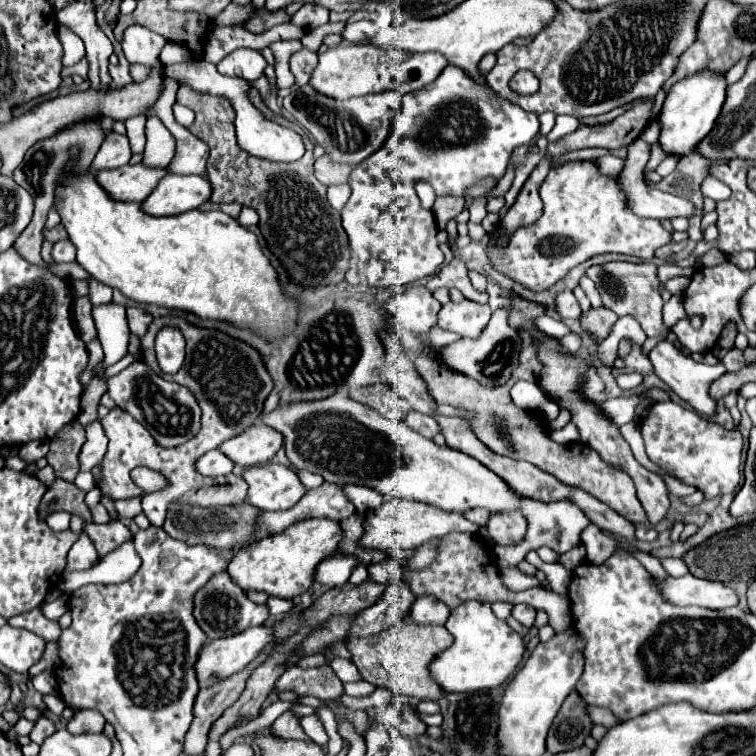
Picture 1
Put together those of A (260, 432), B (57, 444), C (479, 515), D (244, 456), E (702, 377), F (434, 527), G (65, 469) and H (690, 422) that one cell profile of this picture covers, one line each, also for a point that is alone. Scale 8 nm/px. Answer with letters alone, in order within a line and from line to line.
A D
B G
C
E
F
H

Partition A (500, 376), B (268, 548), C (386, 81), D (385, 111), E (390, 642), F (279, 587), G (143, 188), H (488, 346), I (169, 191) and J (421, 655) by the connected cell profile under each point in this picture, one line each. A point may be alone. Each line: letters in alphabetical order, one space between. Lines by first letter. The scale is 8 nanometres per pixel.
A H
B F
C
D
E J
G
I

